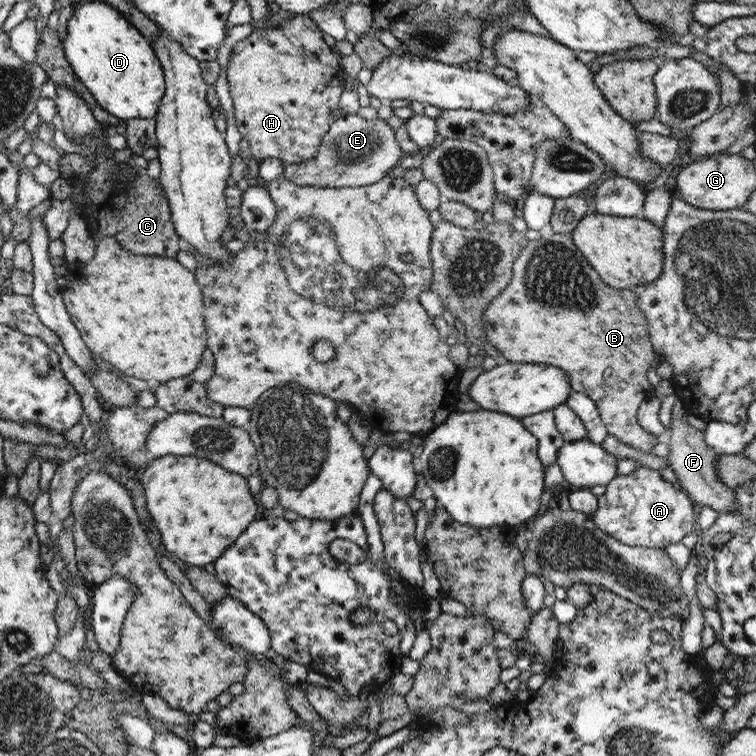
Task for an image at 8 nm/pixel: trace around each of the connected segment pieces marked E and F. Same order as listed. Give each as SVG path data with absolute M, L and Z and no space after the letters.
M343 114L334 120L327 134L321 136L317 153L304 162L285 165L282 176L295 183L313 187L356 187L373 184L395 167L404 156L395 142L395 130L378 117L369 120L354 114Z
M675 400L669 421L669 453L665 457L667 465L675 474L680 488L693 501L694 505L707 506L717 513L736 514L734 508L735 490L723 484L717 476L716 453L703 441L703 430L693 428L683 418L683 406L679 400Z

